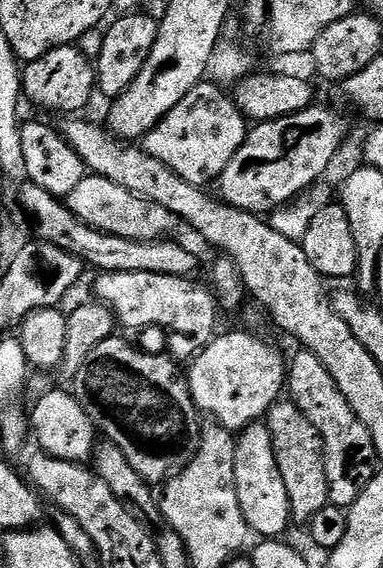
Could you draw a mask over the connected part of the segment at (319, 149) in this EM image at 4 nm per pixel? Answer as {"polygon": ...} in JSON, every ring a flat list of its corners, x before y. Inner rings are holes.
{"polygon":[[318,104,307,106,301,112,293,112,289,116,252,125,241,148,237,148,237,156,229,160,229,168,225,168,225,172,221,172,217,180,218,197,230,206,236,206,250,214,270,216,275,211,282,211,288,204,295,202,299,195,311,190,320,181,329,160,346,140,348,133,349,125,347,126,345,115]]}

